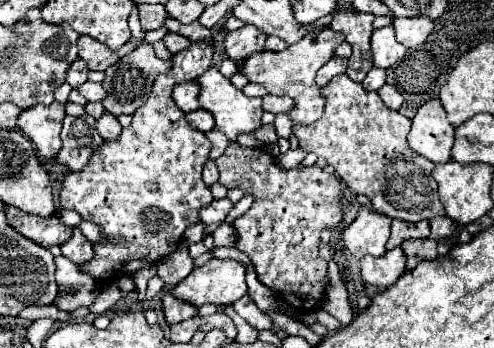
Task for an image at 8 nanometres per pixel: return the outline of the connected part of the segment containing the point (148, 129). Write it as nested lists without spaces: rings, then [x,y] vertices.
[[[194,41],[188,49],[176,53],[172,59],[172,67],[166,73],[160,73],[152,85],[152,91],[148,95],[148,101],[134,111],[132,125],[122,129],[120,137],[116,141],[104,141],[100,147],[100,153],[92,155],[92,161],[88,163],[88,169],[80,173],[68,173],[62,183],[60,191],[60,205],[62,209],[72,209],[82,215],[82,219],[88,219],[92,223],[98,223],[106,233],[106,243],[94,245],[96,257],[80,267],[84,273],[92,275],[100,283],[108,283],[114,277],[120,277],[122,273],[138,271],[142,265],[156,263],[160,257],[176,251],[180,237],[186,227],[200,221],[198,211],[212,201],[210,189],[202,181],[202,167],[208,161],[210,153],[210,141],[204,133],[192,129],[186,123],[186,115],[176,109],[176,103],[170,99],[172,85],[194,81],[200,75],[204,75],[214,57],[214,43],[212,41]]]

